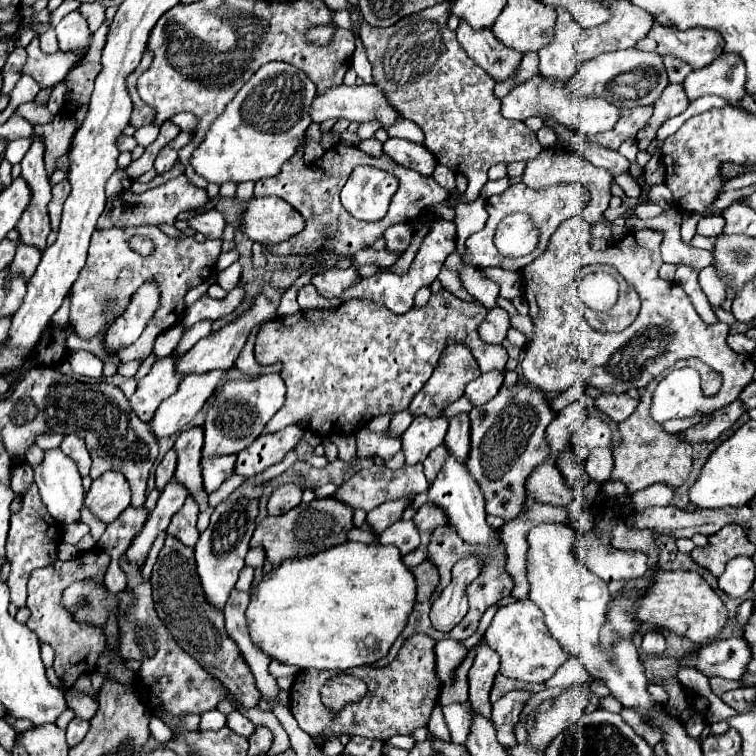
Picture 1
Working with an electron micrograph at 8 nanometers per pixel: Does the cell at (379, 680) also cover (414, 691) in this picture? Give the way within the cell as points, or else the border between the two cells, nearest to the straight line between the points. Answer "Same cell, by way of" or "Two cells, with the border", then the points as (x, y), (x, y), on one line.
Same cell, by way of (401, 675)

